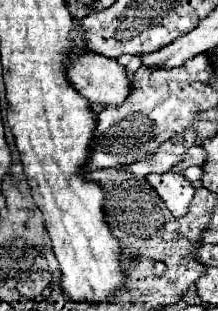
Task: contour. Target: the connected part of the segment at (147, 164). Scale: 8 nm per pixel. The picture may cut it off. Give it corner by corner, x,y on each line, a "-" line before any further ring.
167,140
163,144
163,148
157,150
157,154
153,154
151,158
143,158
143,160
137,160
135,164
129,164
125,166
125,170
129,170
131,174
135,176
147,176
151,172
157,172
157,174
165,174
165,172
171,172
179,162
181,162
181,156
185,154
187,146
179,144
179,142
171,142

